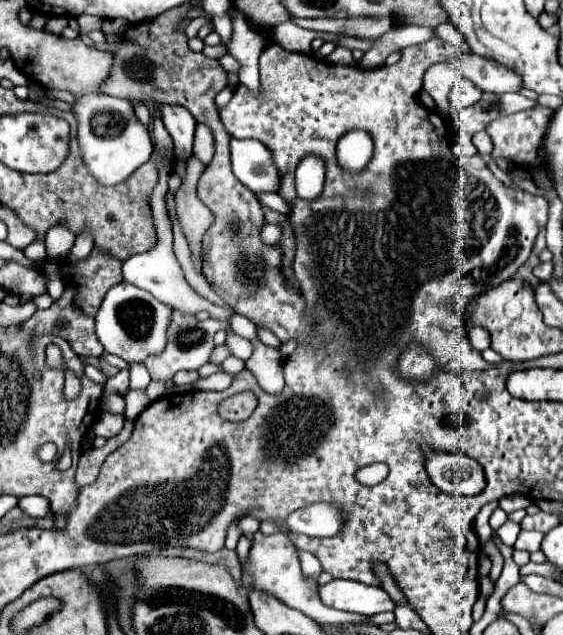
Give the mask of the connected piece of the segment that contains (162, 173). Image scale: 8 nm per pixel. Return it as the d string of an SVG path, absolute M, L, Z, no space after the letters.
M154 153L151 156L151 160L155 163L159 178L154 191L152 191L152 199L150 199L150 207L152 207L152 219L154 219L154 227L156 227L156 235L158 235L158 243L154 249L138 255L138 259L126 259L124 261L124 281L132 283L132 285L138 285L142 287L144 291L150 291L156 299L172 305L174 309L182 311L182 315L194 315L196 311L202 311L206 309L214 319L218 321L228 321L228 311L222 309L222 307L216 307L212 305L210 301L206 301L204 297L200 297L196 291L192 291L192 287L186 283L184 279L184 273L182 269L178 267L178 261L172 253L172 227L170 227L170 219L168 219L168 213L166 213L166 203L164 203L164 195L168 191L168 179L170 173L174 169L173 162L164 162Z

